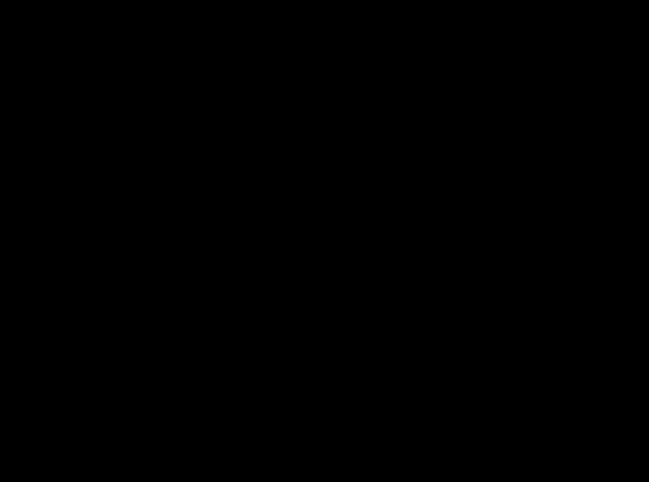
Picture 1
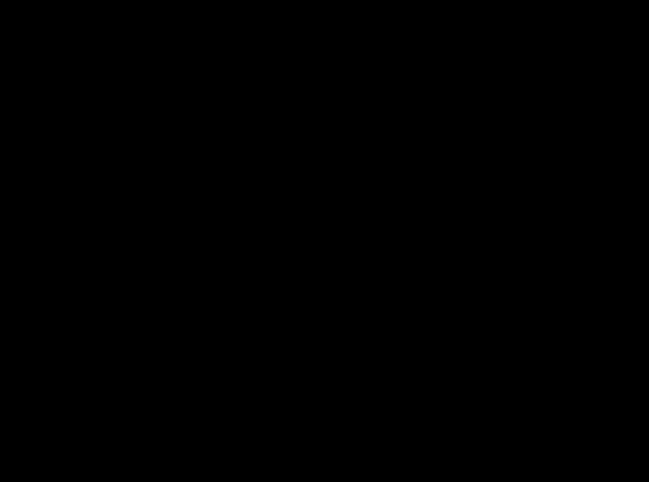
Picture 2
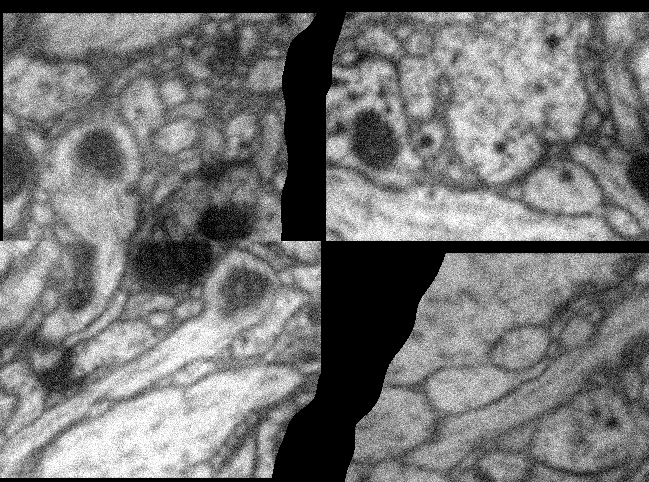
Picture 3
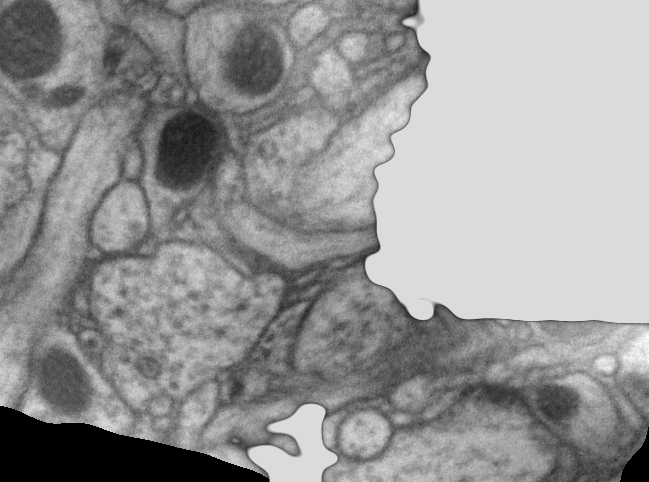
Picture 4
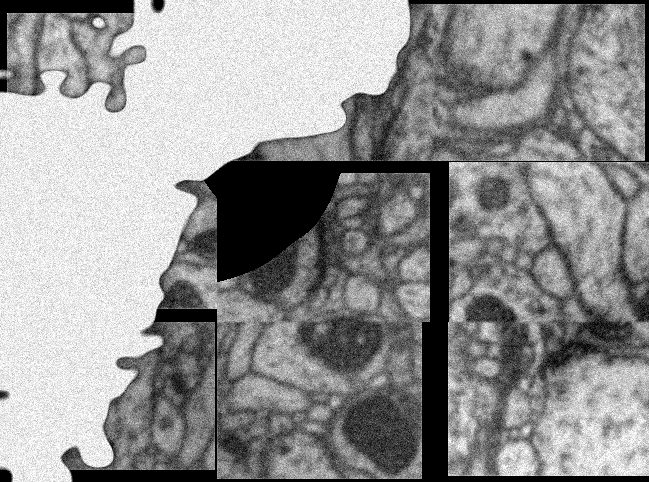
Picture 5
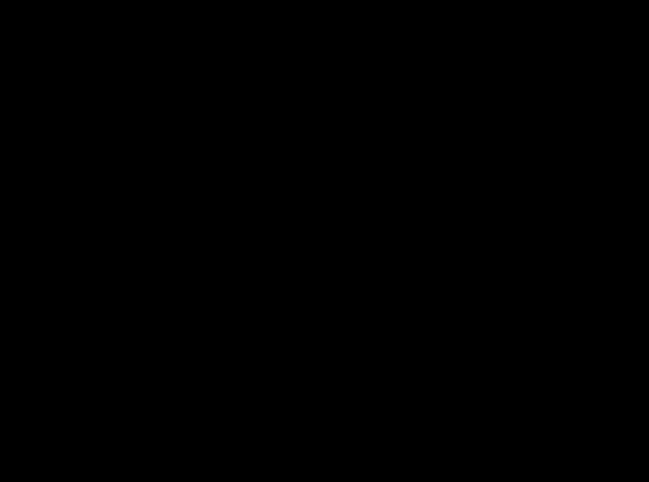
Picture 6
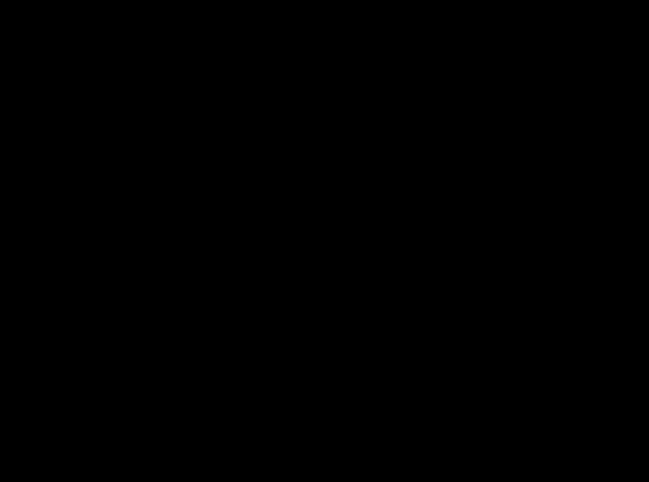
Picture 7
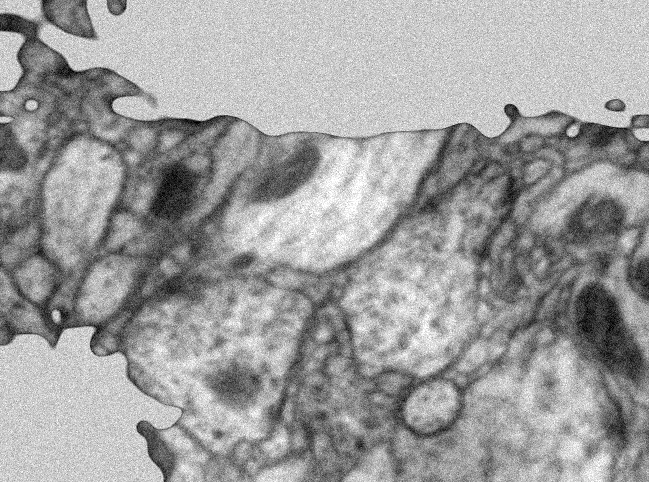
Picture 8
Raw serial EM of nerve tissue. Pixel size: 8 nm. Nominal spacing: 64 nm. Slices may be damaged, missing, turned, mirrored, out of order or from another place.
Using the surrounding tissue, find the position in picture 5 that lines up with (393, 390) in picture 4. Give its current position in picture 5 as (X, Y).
(503, 422)

